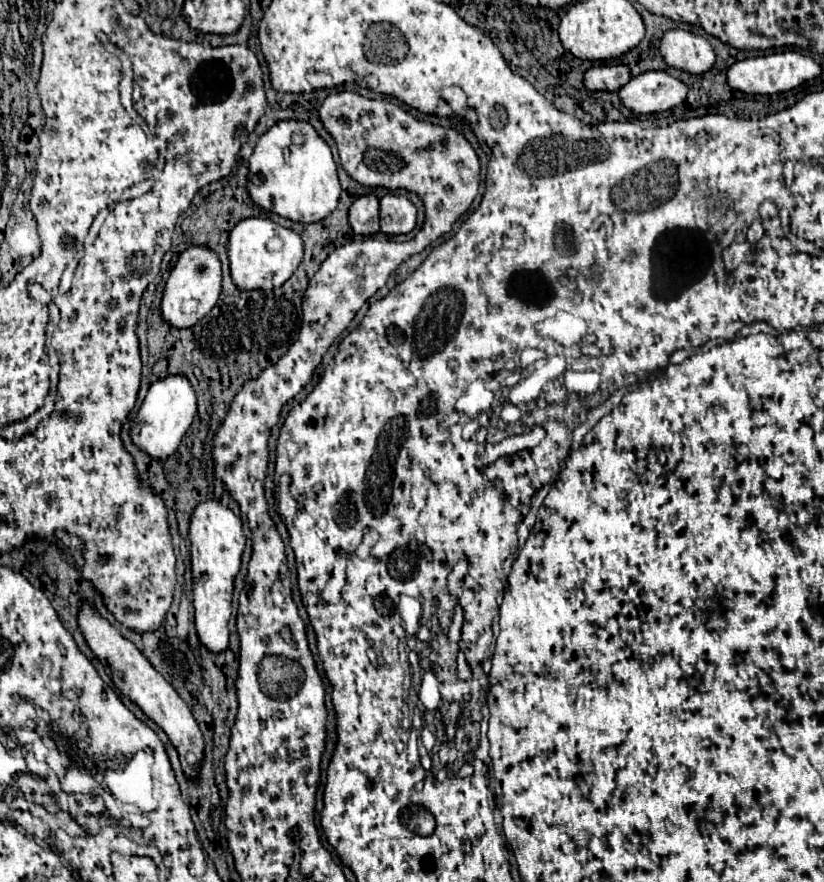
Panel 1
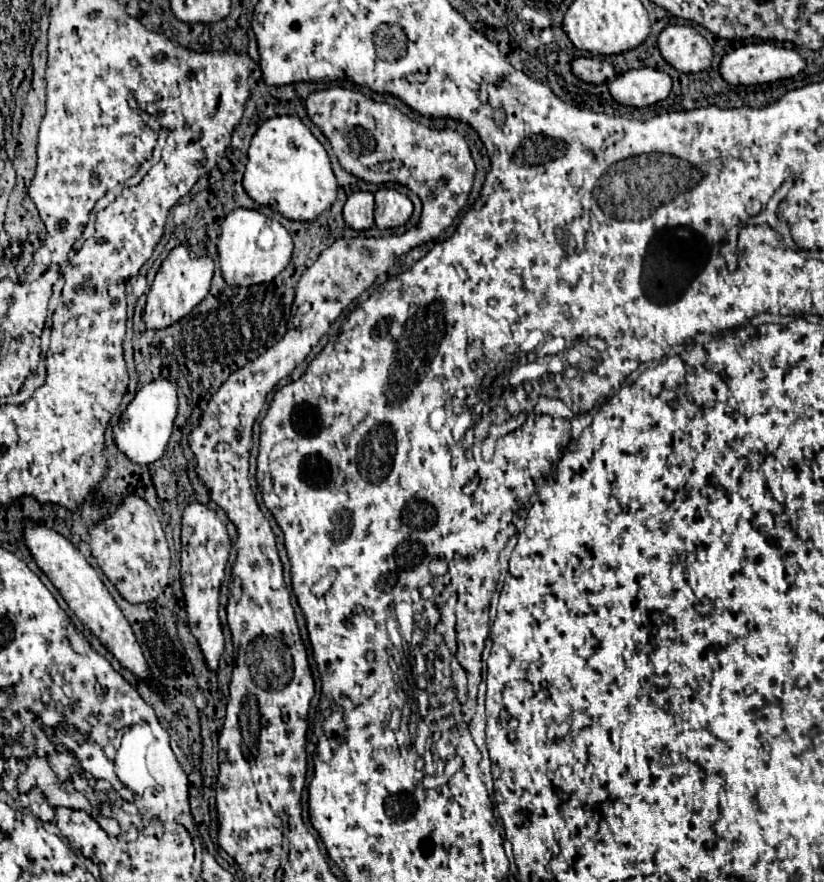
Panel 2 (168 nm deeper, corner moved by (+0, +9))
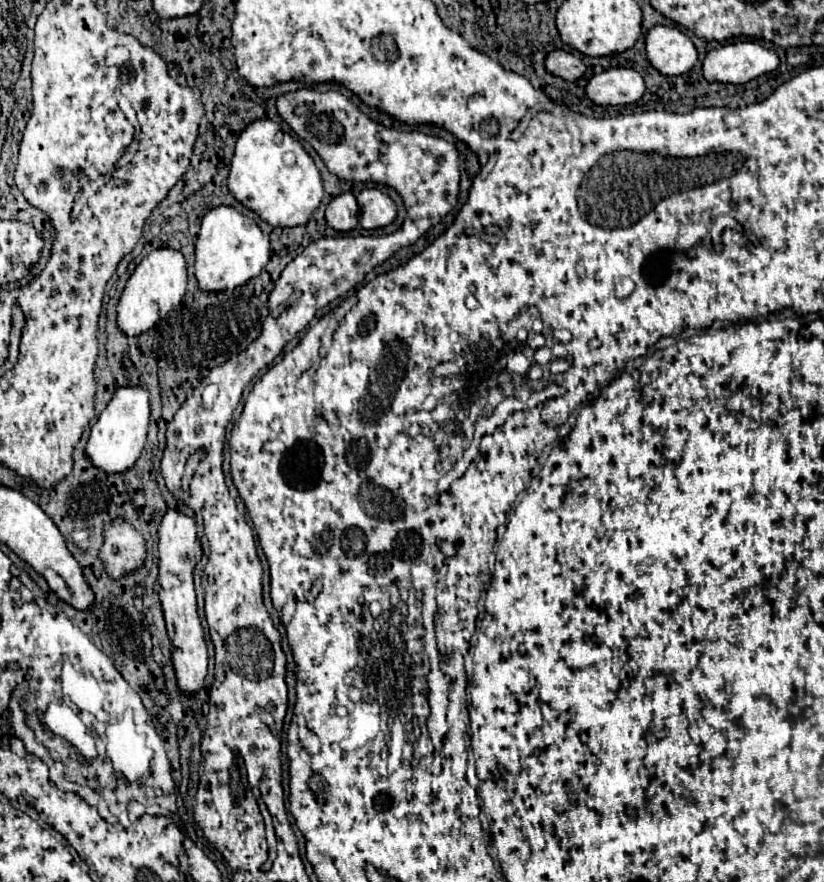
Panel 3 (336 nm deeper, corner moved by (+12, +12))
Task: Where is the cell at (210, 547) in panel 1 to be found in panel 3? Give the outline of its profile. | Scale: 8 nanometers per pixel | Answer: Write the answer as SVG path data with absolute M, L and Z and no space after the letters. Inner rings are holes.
M168 509L164 515L160 529L160 603L164 609L164 619L166 619L166 629L168 635L174 643L172 651L172 661L178 677L178 687L184 693L196 693L204 685L206 677L206 667L208 667L208 647L204 639L204 629L198 617L198 605L196 605L196 593L194 593L194 569L196 563L202 559L202 545L198 541L198 523L194 517L188 517L180 511Z

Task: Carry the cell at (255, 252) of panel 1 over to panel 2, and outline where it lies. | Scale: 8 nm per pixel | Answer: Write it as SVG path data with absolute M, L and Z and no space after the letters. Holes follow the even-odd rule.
M236 208L222 220L218 236L218 260L226 284L254 286L272 282L286 268L290 256L292 256L292 236L280 222L270 220L258 210Z

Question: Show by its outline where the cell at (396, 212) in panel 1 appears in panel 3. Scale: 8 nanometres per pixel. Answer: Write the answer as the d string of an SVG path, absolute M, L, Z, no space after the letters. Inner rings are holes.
M364 189L358 195L360 205L360 225L364 229L386 227L396 217L396 203L380 189Z

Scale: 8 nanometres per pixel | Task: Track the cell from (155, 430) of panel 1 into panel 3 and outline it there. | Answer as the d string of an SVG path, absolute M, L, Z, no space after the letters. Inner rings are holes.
M120 387L90 431L86 455L106 473L124 473L140 457L150 423L150 393L144 387Z

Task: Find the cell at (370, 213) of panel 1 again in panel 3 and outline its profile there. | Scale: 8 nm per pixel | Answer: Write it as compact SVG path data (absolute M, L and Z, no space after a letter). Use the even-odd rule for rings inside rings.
M340 193L326 207L326 221L336 231L352 231L358 225L360 207L352 193Z

